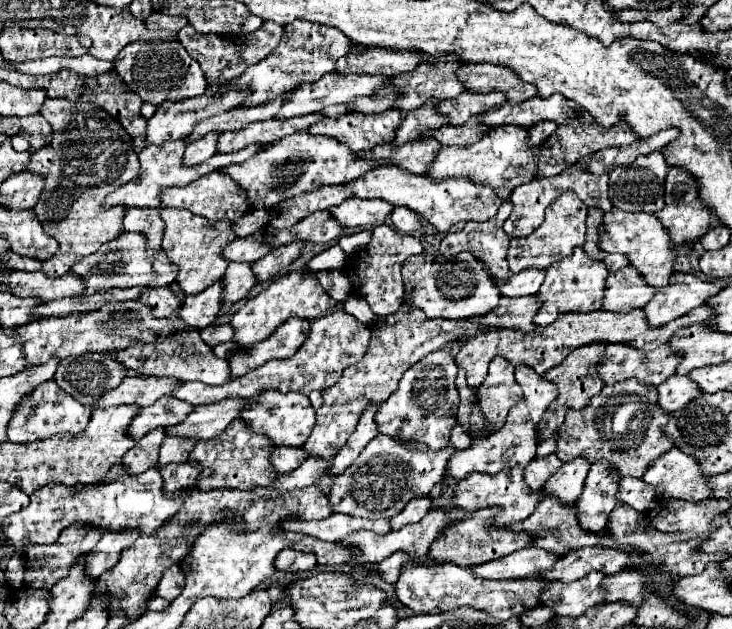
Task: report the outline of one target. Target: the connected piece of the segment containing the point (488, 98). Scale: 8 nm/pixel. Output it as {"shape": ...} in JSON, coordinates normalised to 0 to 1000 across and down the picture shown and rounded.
{"shape":[[[635,145],[622,157],[611,157],[600,164],[602,180],[608,180],[613,186],[616,199],[633,199],[638,196],[638,189],[643,183],[652,180],[663,180],[668,176],[673,167],[690,161],[690,151],[682,145],[668,145],[668,148],[646,148],[646,145]]]}

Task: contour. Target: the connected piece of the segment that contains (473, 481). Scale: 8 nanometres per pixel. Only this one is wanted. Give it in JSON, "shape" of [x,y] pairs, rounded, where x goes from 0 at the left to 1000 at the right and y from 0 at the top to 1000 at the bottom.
{"shape":[[[712,739],[687,746],[676,755],[643,752],[633,765],[627,765],[624,774],[622,774],[622,803],[633,806],[638,812],[646,812],[646,809],[654,809],[654,806],[684,803],[687,812],[679,822],[673,822],[673,835],[698,835],[698,831],[720,825],[731,812],[731,806],[742,797],[742,790],[750,790],[750,784],[745,777],[731,777],[728,781],[714,762],[714,742]]]}

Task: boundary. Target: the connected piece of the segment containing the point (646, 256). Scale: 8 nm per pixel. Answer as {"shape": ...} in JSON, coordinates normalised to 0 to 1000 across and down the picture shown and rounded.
{"shape":[[[837,329],[835,335],[827,335],[824,355],[829,361],[827,377],[818,377],[818,393],[829,402],[854,402],[862,412],[862,421],[873,428],[873,434],[881,440],[887,453],[906,456],[914,450],[914,440],[919,434],[922,415],[928,409],[925,396],[917,386],[917,374],[908,367],[903,351],[895,342],[884,339],[859,339]]]}

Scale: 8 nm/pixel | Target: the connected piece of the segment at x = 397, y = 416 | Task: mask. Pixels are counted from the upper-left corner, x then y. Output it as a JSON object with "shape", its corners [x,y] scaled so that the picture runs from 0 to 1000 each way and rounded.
{"shape":[[[594,558],[581,564],[564,587],[556,587],[545,606],[542,622],[515,650],[512,669],[518,688],[542,695],[548,701],[581,704],[586,714],[602,714],[613,701],[616,679],[622,676],[622,660],[627,647],[627,622],[622,615],[624,580],[611,558]]]}

